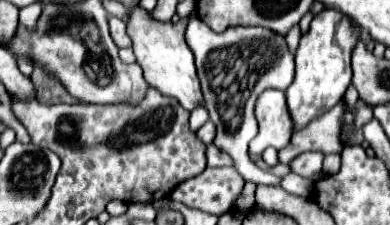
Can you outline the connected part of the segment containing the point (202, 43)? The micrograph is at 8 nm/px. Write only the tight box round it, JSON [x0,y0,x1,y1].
[186,17,294,185]

